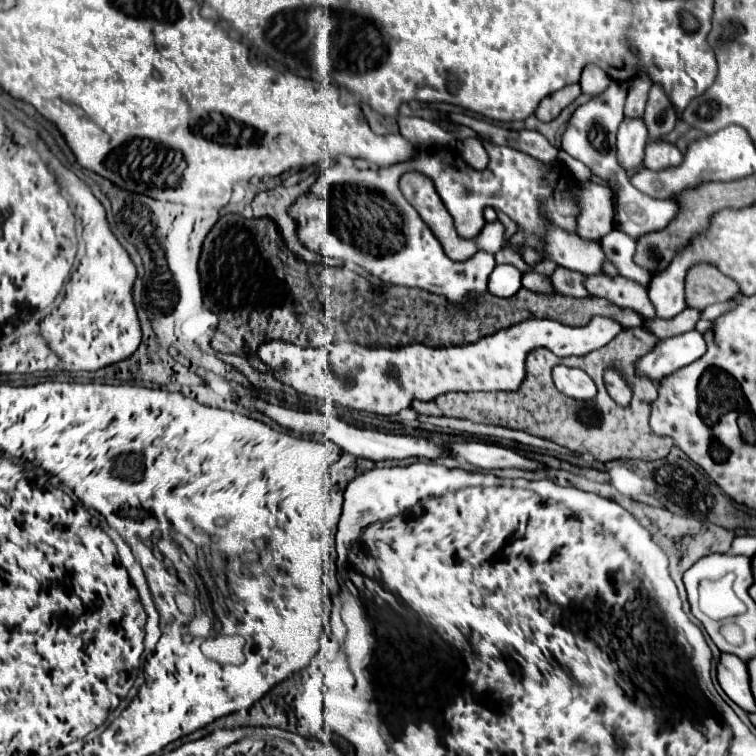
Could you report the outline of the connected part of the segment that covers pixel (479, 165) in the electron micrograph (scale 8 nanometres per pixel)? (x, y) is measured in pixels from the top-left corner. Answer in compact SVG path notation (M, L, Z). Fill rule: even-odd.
M467 138L467 140L461 140L457 142L457 150L461 154L461 158L475 170L485 170L487 168L487 162L489 162L489 156L483 148L483 144L477 140L477 138Z

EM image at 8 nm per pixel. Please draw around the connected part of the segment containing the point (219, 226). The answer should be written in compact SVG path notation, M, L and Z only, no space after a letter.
M227 214L207 234L199 260L199 274L205 292L205 308L219 316L219 326L211 342L213 350L223 354L249 356L249 352L257 352L263 342L271 340L299 344L305 322L305 300L307 314L321 312L319 290L323 266L305 264L305 270L309 270L309 274L305 274L305 288L299 286L297 292L297 276L295 280L291 276L289 282L287 276L279 276L277 268L273 270L273 260L279 258L277 254L293 258L293 254L277 234L277 226L269 218L251 220L247 234L247 218Z

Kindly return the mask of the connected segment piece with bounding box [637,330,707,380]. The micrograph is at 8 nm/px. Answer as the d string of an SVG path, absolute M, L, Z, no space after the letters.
M691 330L681 336L659 340L659 344L637 362L637 370L651 380L661 380L701 358L705 350L703 334Z

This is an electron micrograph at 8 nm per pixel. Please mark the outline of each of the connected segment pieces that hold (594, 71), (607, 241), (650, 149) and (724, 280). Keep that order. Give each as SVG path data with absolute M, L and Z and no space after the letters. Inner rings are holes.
M587 66L583 70L583 76L581 76L581 90L583 94L587 96L597 96L601 94L609 84L611 84L611 78L597 66Z
M613 230L601 240L601 248L605 250L605 256L609 260L613 260L619 274L636 282L641 282L645 288L649 288L651 274L631 262L633 254L635 254L635 238L627 236L619 230Z
M656 140L647 143L645 148L645 167L651 170L673 168L683 162L683 154L677 150L675 144Z
M701 264L701 266L693 266L693 270L687 274L687 282L685 282L685 302L689 308L697 308L703 310L709 304L715 302L725 302L733 296L737 296L741 290L737 286L737 282L733 282L731 278L723 276L715 266L711 264ZM693 272L709 272L709 276L693 276Z

